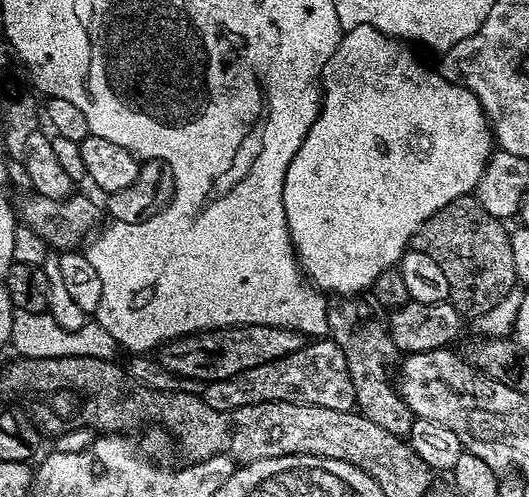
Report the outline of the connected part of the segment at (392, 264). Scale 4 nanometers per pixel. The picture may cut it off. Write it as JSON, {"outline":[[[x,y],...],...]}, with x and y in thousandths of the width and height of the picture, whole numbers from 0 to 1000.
{"outline":[[[679,50],[675,56],[656,58],[648,66],[643,91],[635,95],[635,107],[612,135],[605,235],[597,239],[597,249],[578,284],[578,314],[582,306],[590,332],[584,338],[567,338],[569,324],[558,320],[548,326],[541,346],[537,421],[544,467],[552,473],[552,495],[560,501],[560,521],[569,549],[612,592],[635,588],[628,592],[647,598],[694,590],[724,547],[739,547],[754,533],[766,507],[773,505],[779,481],[815,435],[828,431],[828,423],[836,423],[868,394],[887,392],[898,380],[934,304],[930,252],[922,247],[922,233],[900,191],[887,177],[834,153],[822,135],[807,137],[777,101],[781,103],[769,87],[735,72],[732,64],[716,64],[707,52]]]}

